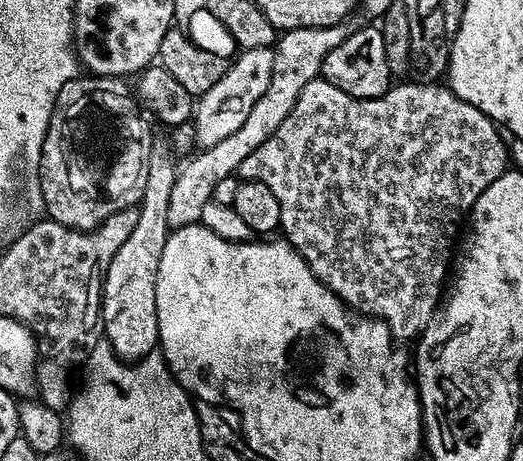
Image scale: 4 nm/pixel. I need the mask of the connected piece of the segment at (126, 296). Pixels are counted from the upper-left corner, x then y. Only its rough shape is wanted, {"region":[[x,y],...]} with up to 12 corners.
{"region":[[148,147],[136,229],[102,282],[101,330],[123,361],[159,346],[156,273],[179,164]]}

